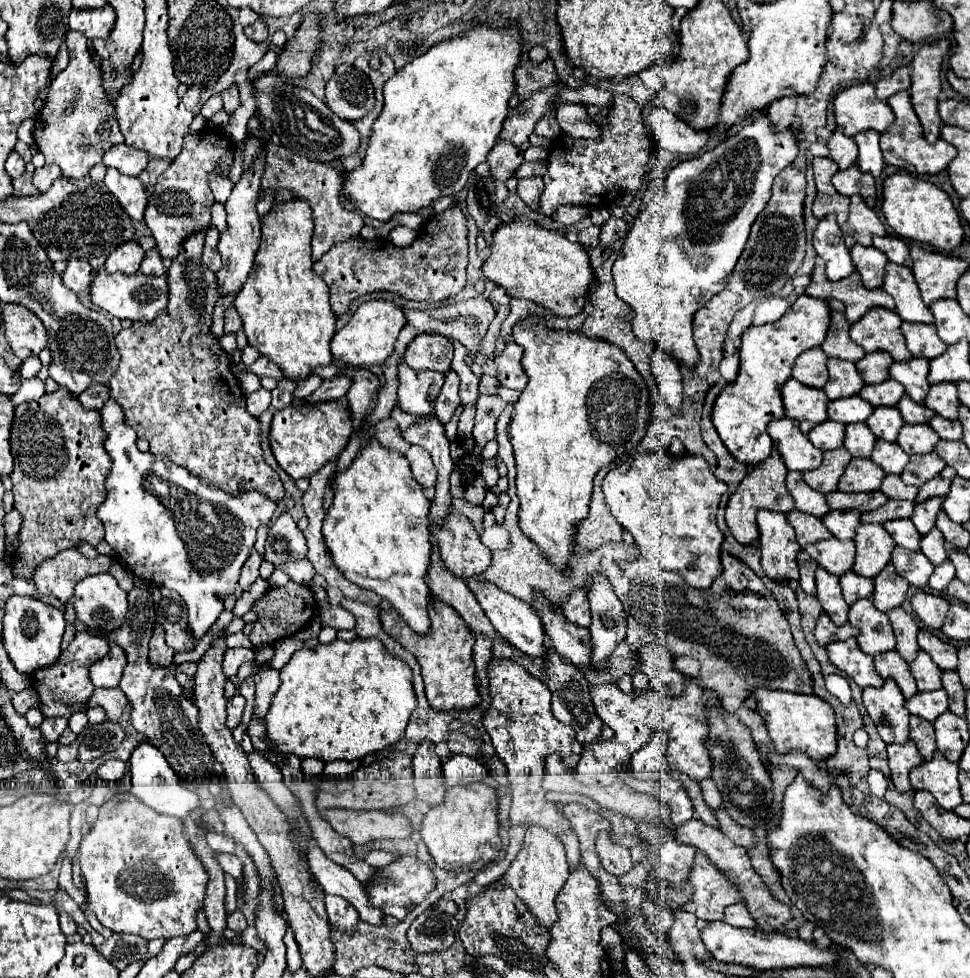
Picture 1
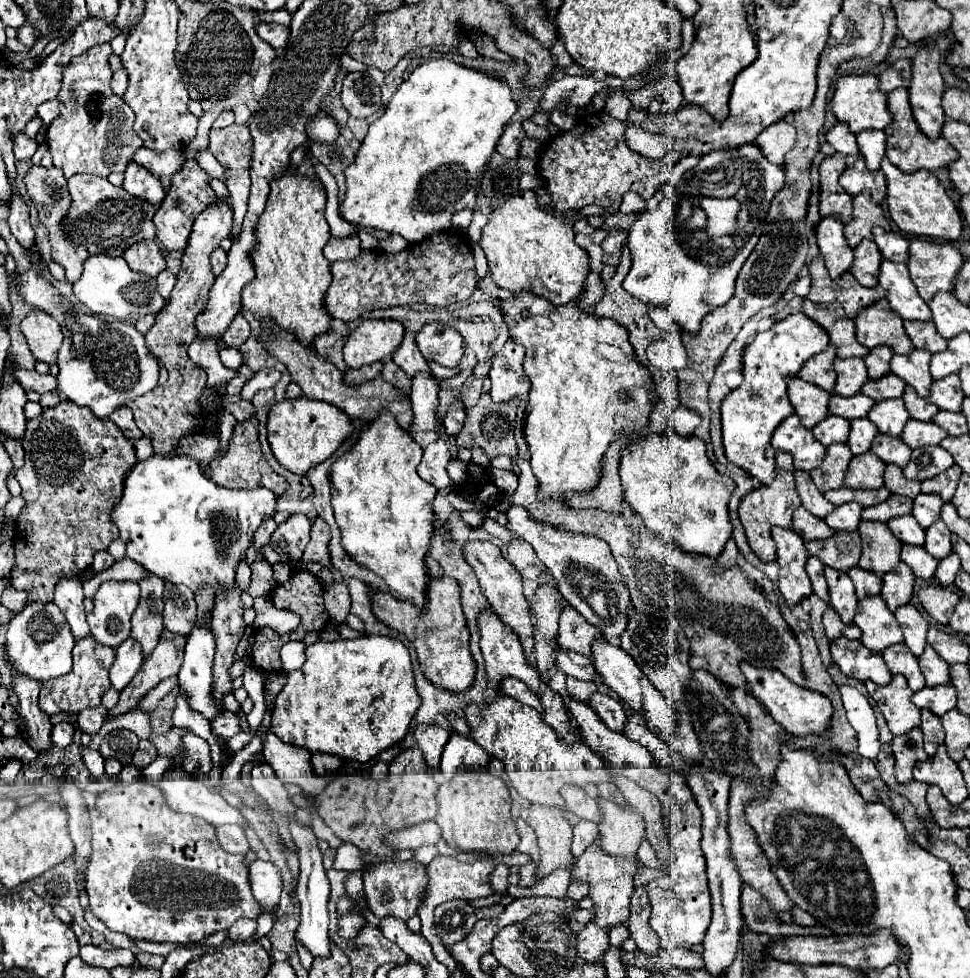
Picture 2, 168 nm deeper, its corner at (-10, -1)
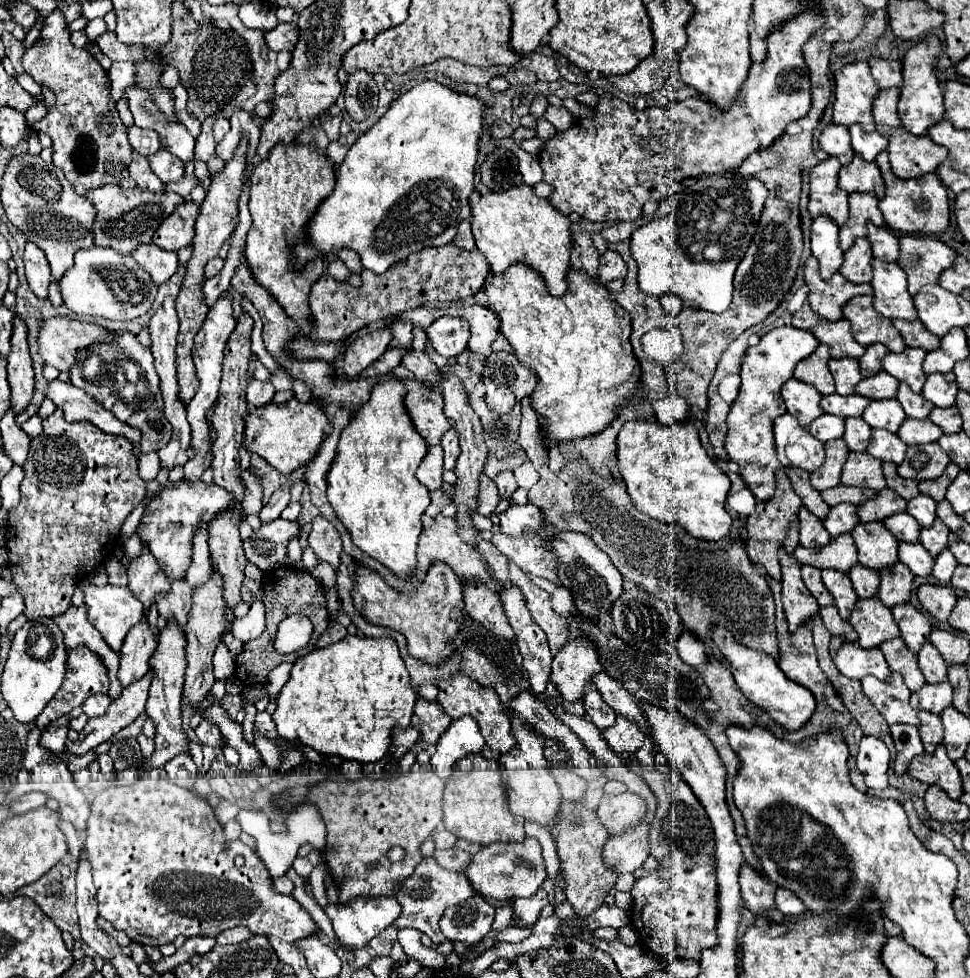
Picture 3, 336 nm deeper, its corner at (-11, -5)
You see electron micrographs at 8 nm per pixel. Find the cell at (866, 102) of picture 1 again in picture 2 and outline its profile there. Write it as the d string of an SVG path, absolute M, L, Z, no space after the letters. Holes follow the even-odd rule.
M870 73L840 77L836 81L832 97L832 111L836 119L846 123L854 135L864 129L884 129L890 123L890 111L886 109L886 93L878 89L878 77Z

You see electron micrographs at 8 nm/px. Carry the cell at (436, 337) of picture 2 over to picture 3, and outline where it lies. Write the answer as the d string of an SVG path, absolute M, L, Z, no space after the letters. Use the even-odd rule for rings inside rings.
M441 317L435 323L431 323L425 333L433 349L439 355L451 359L457 357L467 347L469 325L465 319L459 317Z

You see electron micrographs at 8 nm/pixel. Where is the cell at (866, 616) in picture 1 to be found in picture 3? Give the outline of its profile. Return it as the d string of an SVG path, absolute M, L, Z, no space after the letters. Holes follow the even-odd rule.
M879 597L859 599L851 613L849 623L859 633L859 645L865 649L879 647L883 641L899 637L899 627Z

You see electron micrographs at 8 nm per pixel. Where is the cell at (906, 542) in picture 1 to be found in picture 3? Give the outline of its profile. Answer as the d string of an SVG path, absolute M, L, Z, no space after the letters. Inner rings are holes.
M909 513L891 515L891 517L887 517L883 523L885 523L885 527L887 527L899 541L907 541L907 543L917 543L917 541L919 541L921 527L919 527L919 523L917 523Z

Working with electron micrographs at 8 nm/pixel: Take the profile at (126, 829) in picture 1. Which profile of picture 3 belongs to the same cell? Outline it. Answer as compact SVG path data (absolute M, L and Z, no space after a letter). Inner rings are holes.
M153 769L129 787L111 787L95 797L87 819L85 851L93 867L97 887L99 917L107 919L115 929L129 935L133 943L145 947L161 947L173 943L175 937L217 937L229 927L243 925L255 935L277 937L281 941L299 941L317 933L311 915L289 895L275 893L263 861L253 849L237 841L227 841L209 803L189 789L177 787L165 779L161 769ZM235 857L243 857L243 865L235 865Z

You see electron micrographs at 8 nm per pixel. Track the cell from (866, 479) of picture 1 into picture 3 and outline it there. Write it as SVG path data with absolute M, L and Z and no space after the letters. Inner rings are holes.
M849 453L843 465L841 483L847 487L863 487L881 491L885 489L885 477L881 473L881 461L869 453Z

